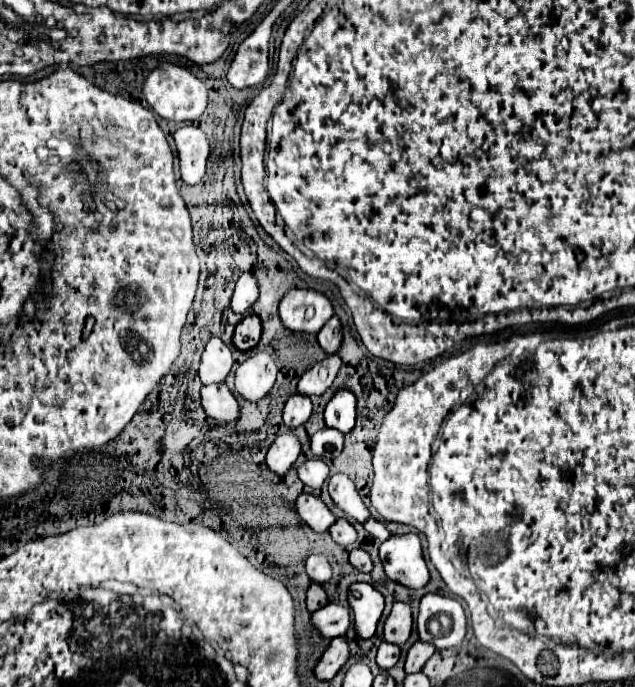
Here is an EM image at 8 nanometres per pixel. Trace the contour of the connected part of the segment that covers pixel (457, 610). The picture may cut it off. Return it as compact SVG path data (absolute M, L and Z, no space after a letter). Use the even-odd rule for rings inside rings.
M428 593L420 601L418 615L420 641L436 645L436 649L456 647L466 635L466 615L462 605L446 595Z

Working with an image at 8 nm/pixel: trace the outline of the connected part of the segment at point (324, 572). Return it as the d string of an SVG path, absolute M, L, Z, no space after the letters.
M310 555L306 559L306 573L310 575L310 579L314 583L322 585L322 583L326 583L332 577L332 567L330 567L330 563L328 563L326 557L322 557L322 555Z

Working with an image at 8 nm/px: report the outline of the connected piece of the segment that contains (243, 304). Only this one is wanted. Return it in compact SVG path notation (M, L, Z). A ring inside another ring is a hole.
M244 273L238 281L236 281L236 289L232 295L232 303L230 307L236 313L246 313L248 307L258 299L258 279L254 277L254 273Z

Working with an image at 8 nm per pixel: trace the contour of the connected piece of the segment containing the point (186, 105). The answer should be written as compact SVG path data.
M162 63L148 75L148 79L144 83L144 97L146 97L148 105L160 117L170 119L170 121L178 121L178 123L198 121L208 105L206 85L200 79L196 79L188 69L184 69L180 65L172 65L172 63Z

